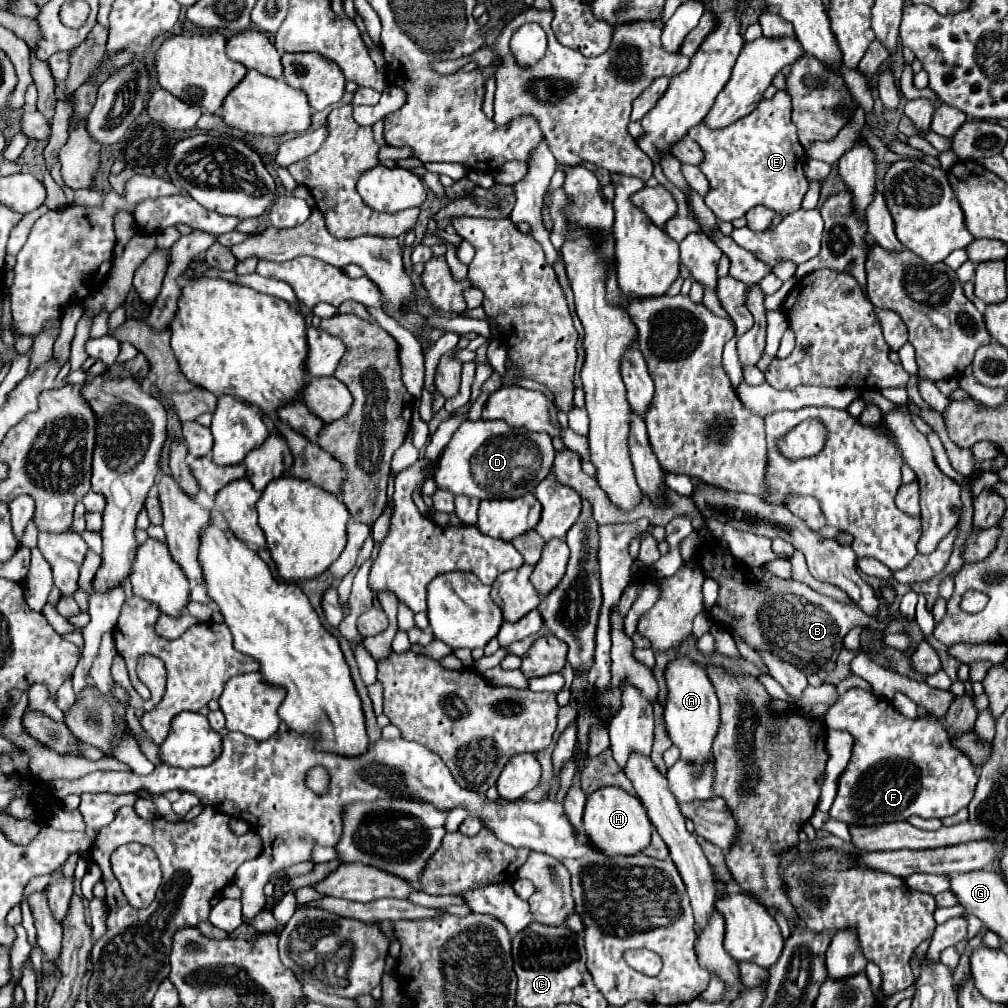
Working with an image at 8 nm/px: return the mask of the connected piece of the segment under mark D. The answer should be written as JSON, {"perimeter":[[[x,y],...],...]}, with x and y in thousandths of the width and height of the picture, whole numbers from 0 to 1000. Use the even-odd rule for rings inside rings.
{"perimeter":[[[499,417],[459,419],[439,450],[436,452],[430,476],[436,486],[463,494],[515,494],[527,488],[547,466],[551,444],[543,431],[507,425]]]}

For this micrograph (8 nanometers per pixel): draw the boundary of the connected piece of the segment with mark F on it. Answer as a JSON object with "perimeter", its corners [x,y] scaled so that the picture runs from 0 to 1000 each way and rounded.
{"perimeter":[[[844,683],[822,702],[818,716],[822,722],[842,726],[848,734],[840,764],[830,774],[830,790],[822,804],[826,813],[834,813],[842,819],[870,819],[880,815],[896,815],[908,808],[914,812],[938,812],[963,796],[969,778],[967,762],[961,752],[943,740],[934,714],[922,712],[920,708],[902,714],[880,694],[874,694],[854,683]]]}

